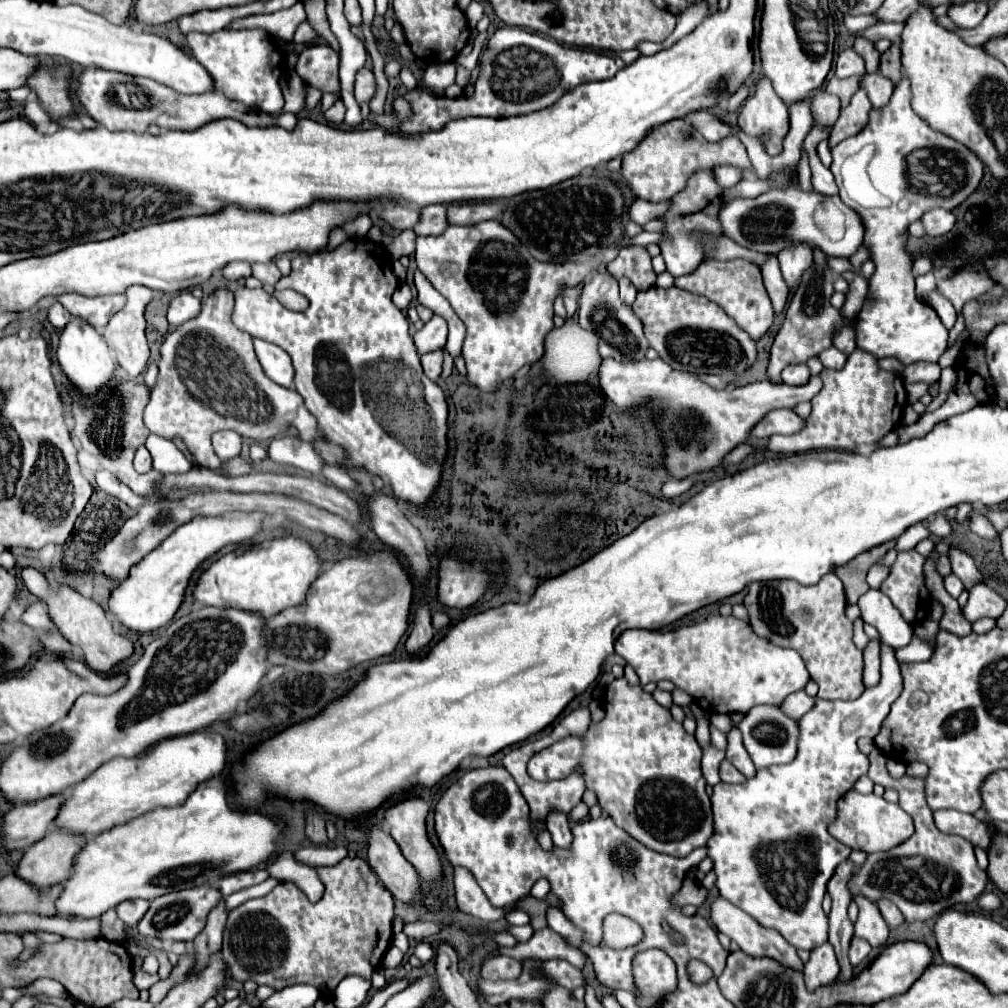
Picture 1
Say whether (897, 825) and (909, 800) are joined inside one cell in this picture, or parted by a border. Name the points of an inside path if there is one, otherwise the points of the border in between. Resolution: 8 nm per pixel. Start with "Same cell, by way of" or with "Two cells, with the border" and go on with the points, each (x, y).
Two cells, with the border (868, 854), (894, 849), (914, 834), (913, 818), (899, 803)

